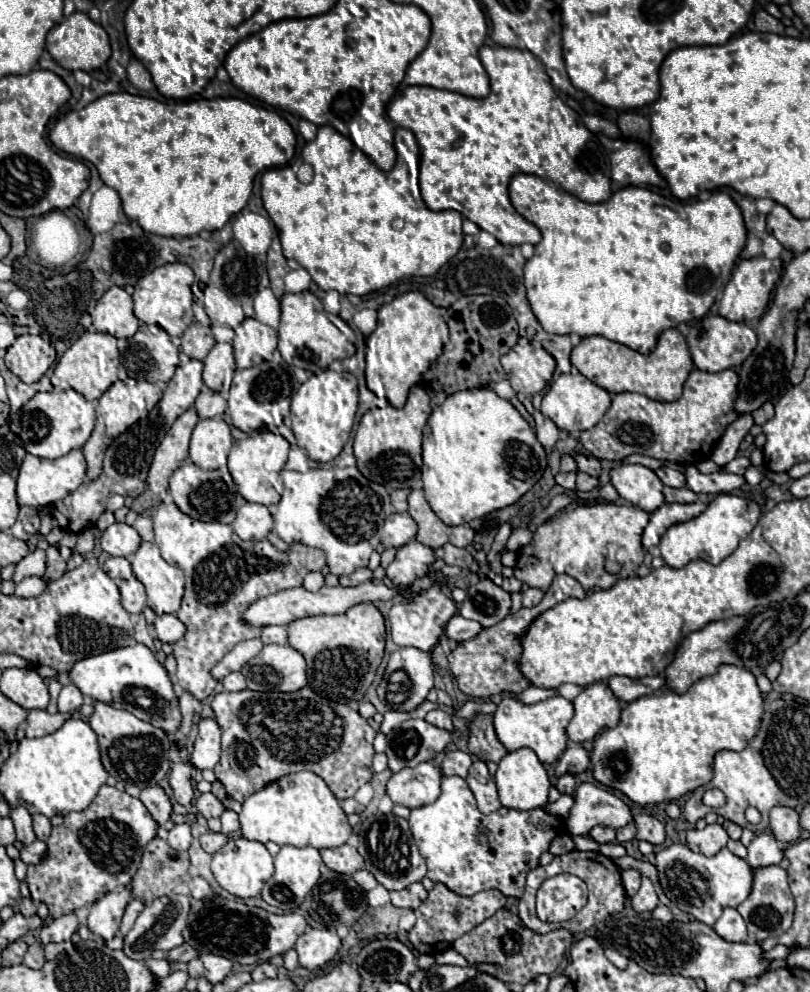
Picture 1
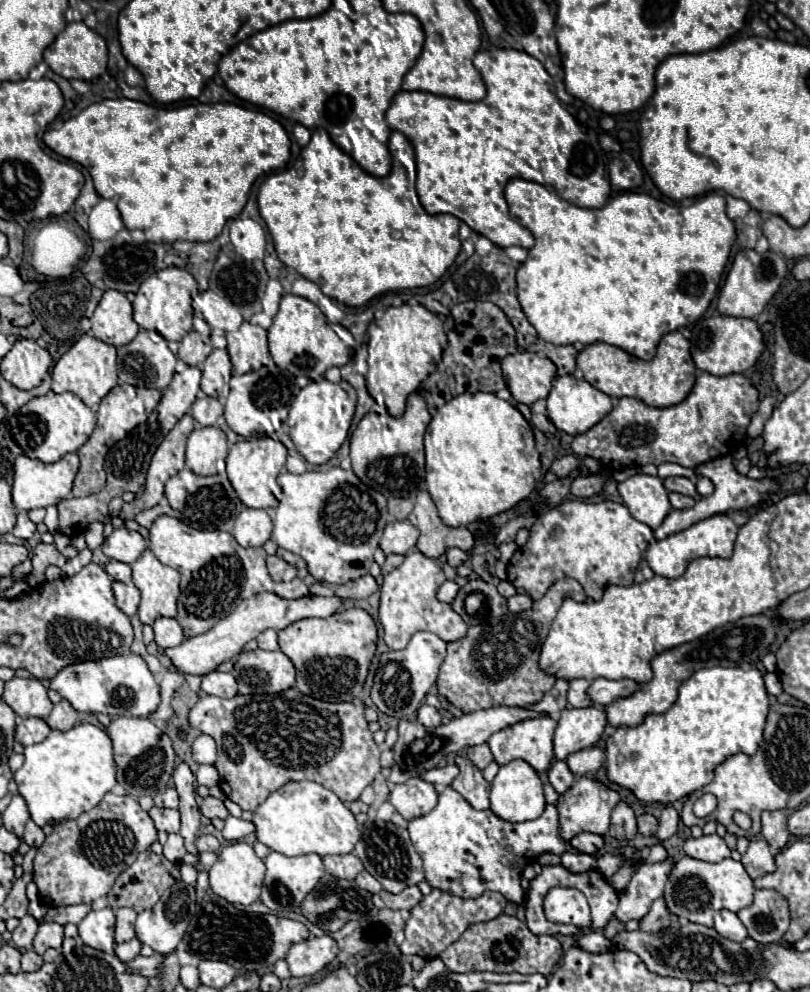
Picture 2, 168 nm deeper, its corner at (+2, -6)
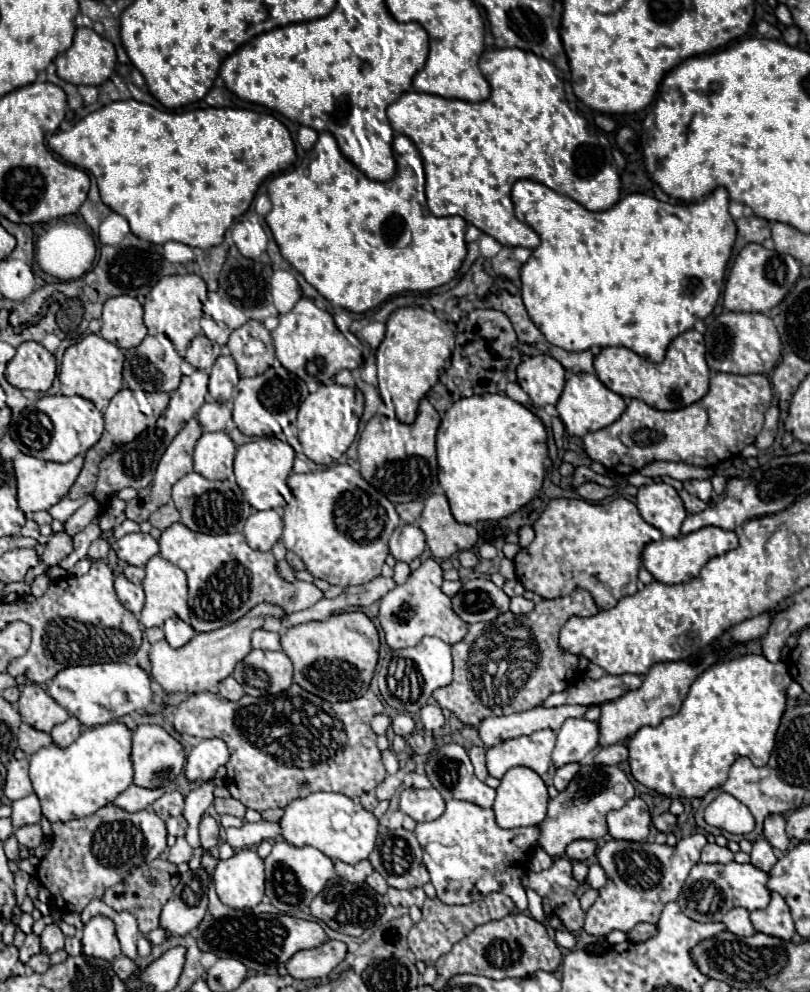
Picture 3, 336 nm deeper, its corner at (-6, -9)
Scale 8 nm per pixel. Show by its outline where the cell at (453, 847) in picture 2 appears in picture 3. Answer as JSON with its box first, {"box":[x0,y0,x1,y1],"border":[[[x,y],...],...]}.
{"box":[415,800,539,910],"border":[[[449,800],[445,812],[437,820],[417,824],[415,836],[423,848],[423,864],[429,870],[431,884],[441,902],[471,904],[491,892],[503,892],[519,910],[527,910],[527,894],[521,878],[527,874],[529,856],[539,838],[537,826],[503,830],[497,826],[491,808]]]}

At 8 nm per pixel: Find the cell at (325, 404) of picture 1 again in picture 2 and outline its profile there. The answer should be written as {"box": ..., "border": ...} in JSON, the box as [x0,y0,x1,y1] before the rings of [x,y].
{"box":[289,379,356,465],"border":[[[327,379],[311,381],[307,387],[299,391],[299,395],[293,399],[289,407],[289,437],[295,443],[295,449],[311,465],[327,463],[349,435],[356,404],[356,391],[353,394],[348,393],[343,385],[331,383]]]}

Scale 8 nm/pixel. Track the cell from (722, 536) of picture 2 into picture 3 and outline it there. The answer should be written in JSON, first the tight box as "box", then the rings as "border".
{"box":[641,526,737,584],"border":[[[707,526],[701,528],[697,532],[691,532],[687,536],[679,536],[679,538],[663,538],[659,542],[649,542],[643,552],[641,552],[641,560],[643,566],[653,574],[655,580],[663,582],[663,584],[681,584],[681,582],[689,582],[695,576],[699,576],[699,570],[715,556],[721,556],[733,548],[737,548],[737,534],[735,532],[727,532],[715,526]]]}

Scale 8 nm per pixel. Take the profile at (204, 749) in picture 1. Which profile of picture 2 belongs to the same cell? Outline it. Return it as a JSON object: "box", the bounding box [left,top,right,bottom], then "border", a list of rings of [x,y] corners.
{"box":[193,735,217,765],"border":[[[199,735],[193,743],[193,759],[203,765],[213,765],[217,759],[217,745],[213,737],[209,735]]]}

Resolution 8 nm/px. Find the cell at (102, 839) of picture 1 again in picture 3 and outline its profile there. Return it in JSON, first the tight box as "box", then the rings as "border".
{"box":[37,804,165,912],"border":[[[107,804],[91,816],[53,824],[53,844],[39,862],[37,878],[53,894],[61,912],[83,912],[93,898],[103,898],[103,892],[121,882],[127,872],[155,860],[165,850],[165,822],[153,810],[129,814]]]}

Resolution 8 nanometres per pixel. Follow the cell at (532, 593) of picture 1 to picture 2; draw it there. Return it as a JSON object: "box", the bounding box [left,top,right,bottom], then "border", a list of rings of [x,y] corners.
{"box":[509,595,533,613],"border":[[[513,595],[509,597],[509,611],[511,613],[521,613],[525,609],[533,607],[533,599],[529,595]]]}

